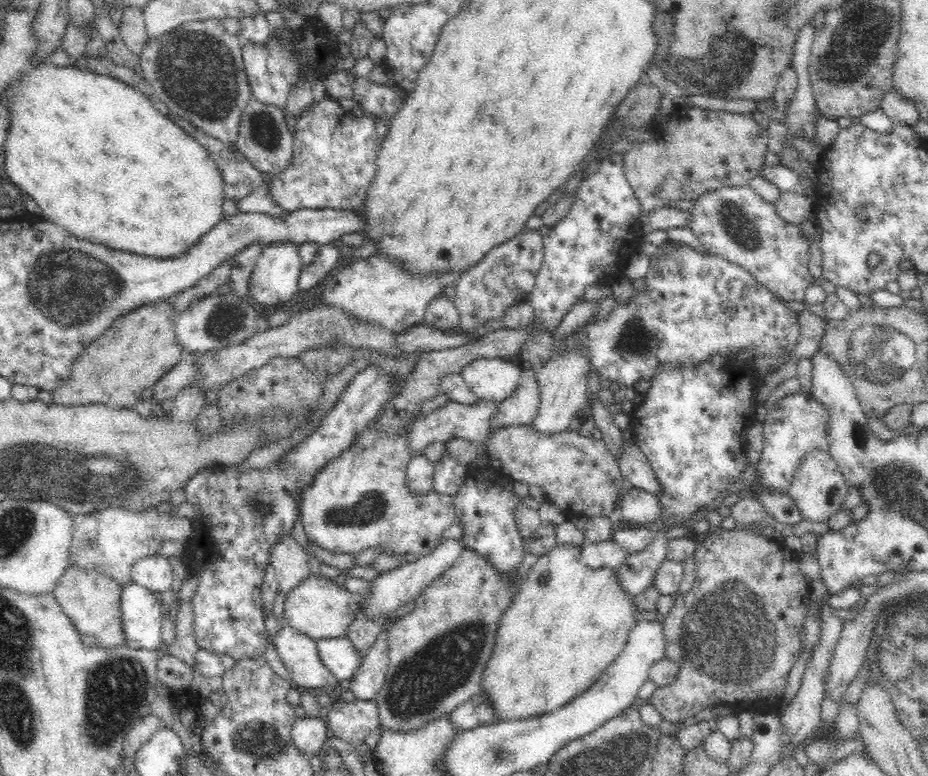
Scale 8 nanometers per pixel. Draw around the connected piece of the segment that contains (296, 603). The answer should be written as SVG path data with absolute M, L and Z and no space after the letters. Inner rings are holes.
M310 574L285 594L284 623L312 640L340 638L347 634L350 623L356 618L357 604L355 595L344 585L336 584L323 575Z

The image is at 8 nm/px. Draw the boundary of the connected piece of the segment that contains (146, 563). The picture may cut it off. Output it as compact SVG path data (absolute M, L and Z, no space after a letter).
M160 554L145 556L137 560L131 568L131 579L155 594L169 590L174 582L172 567L168 559Z

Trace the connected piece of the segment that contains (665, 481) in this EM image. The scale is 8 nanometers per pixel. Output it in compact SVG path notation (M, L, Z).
M712 361L702 362L692 366L679 366L679 364L664 364L650 378L650 387L643 395L639 395L632 411L628 413L630 426L628 431L633 438L633 444L640 448L648 460L650 469L658 481L659 489L655 492L661 508L659 516L662 526L660 530L653 531L653 540L642 551L632 553L626 561L616 569L620 575L620 583L630 597L640 594L647 586L653 584L660 564L668 560L667 547L671 542L667 534L675 526L684 526L690 518L702 508L710 504L722 502L727 497L730 484L740 480L740 476L747 470L749 459L747 455L746 429L756 422L755 406L757 405L760 372L750 367L752 363L728 362L717 368Z

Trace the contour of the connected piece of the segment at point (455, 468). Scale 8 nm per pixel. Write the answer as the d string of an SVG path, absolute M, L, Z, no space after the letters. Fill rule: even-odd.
M445 447L438 461L435 462L432 487L437 493L452 497L466 481L469 470L470 467L460 464Z

